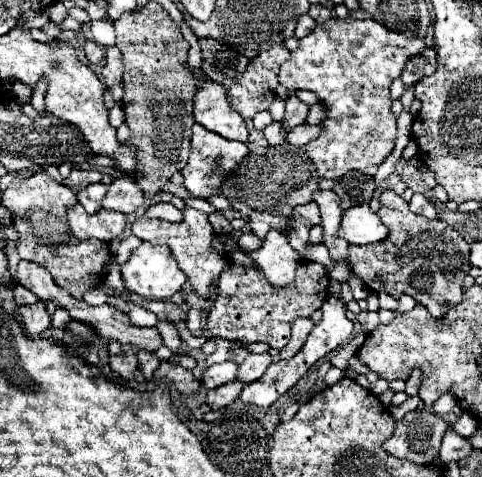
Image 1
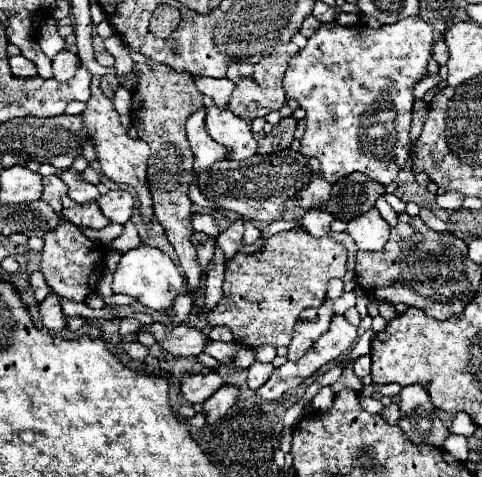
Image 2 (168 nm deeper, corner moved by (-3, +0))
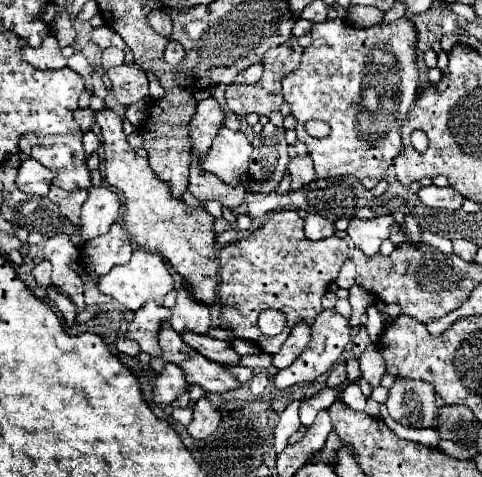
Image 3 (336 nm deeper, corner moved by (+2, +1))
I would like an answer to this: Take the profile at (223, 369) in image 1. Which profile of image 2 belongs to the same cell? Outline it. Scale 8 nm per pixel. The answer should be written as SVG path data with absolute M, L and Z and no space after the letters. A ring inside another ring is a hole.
M210 372L206 376L194 374L194 376L184 376L184 380L180 382L180 392L188 402L194 404L210 398L220 386L222 386L222 378L218 376L218 372Z

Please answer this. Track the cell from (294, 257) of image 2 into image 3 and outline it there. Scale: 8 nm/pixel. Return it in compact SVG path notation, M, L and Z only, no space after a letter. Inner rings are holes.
M277 211L263 227L245 239L239 239L221 249L221 283L219 283L219 327L229 329L237 339L255 343L261 351L275 355L283 345L289 329L305 319L309 325L323 311L321 297L329 283L337 279L341 265L347 261L347 243L339 237L311 241L303 235L303 219L297 211ZM265 309L285 313L289 327L275 335L263 335L257 327L257 317Z

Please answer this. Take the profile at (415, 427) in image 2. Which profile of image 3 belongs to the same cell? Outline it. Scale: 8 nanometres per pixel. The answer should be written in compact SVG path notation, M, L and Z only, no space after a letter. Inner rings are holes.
M397 379L395 385L389 389L389 399L385 405L389 417L413 429L431 427L437 417L435 389L427 381Z

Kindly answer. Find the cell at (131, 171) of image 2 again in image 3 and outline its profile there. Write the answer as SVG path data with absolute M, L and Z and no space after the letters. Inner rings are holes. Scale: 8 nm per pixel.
M105 107L95 111L95 123L103 133L103 167L105 167L105 183L119 189L125 197L123 221L129 235L137 241L139 247L151 249L163 255L175 271L189 281L191 291L199 301L213 303L215 301L215 285L217 285L217 257L215 257L215 231L213 217L201 207L187 205L171 197L169 187L151 171L147 163L145 149L133 149L125 141L125 133L121 129L121 117L113 113L113 109Z

